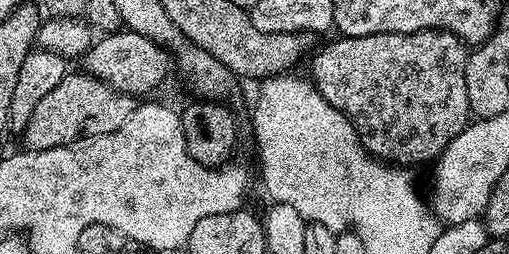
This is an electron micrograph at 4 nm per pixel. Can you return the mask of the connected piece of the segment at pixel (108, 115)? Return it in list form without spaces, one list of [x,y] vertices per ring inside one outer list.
[[[83,70],[69,71],[68,75],[38,102],[30,122],[24,127],[22,139],[25,149],[41,152],[51,148],[67,148],[77,140],[89,136],[101,136],[118,130],[130,118],[136,108],[137,101],[126,92],[119,92],[106,82],[95,80]]]

